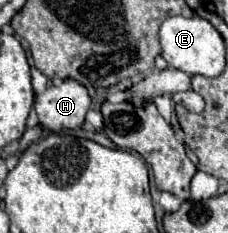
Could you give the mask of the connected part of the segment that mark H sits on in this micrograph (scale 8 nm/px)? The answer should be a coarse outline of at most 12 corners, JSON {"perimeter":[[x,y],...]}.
{"perimeter":[[72,78],[34,100],[40,126],[82,126],[92,98]]}

